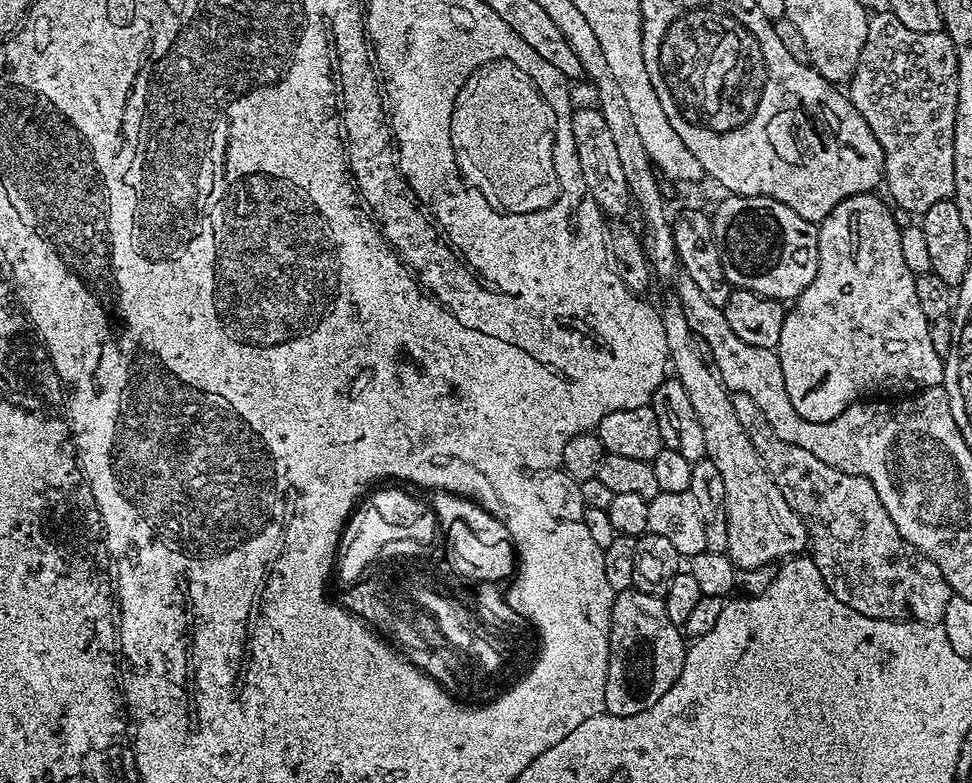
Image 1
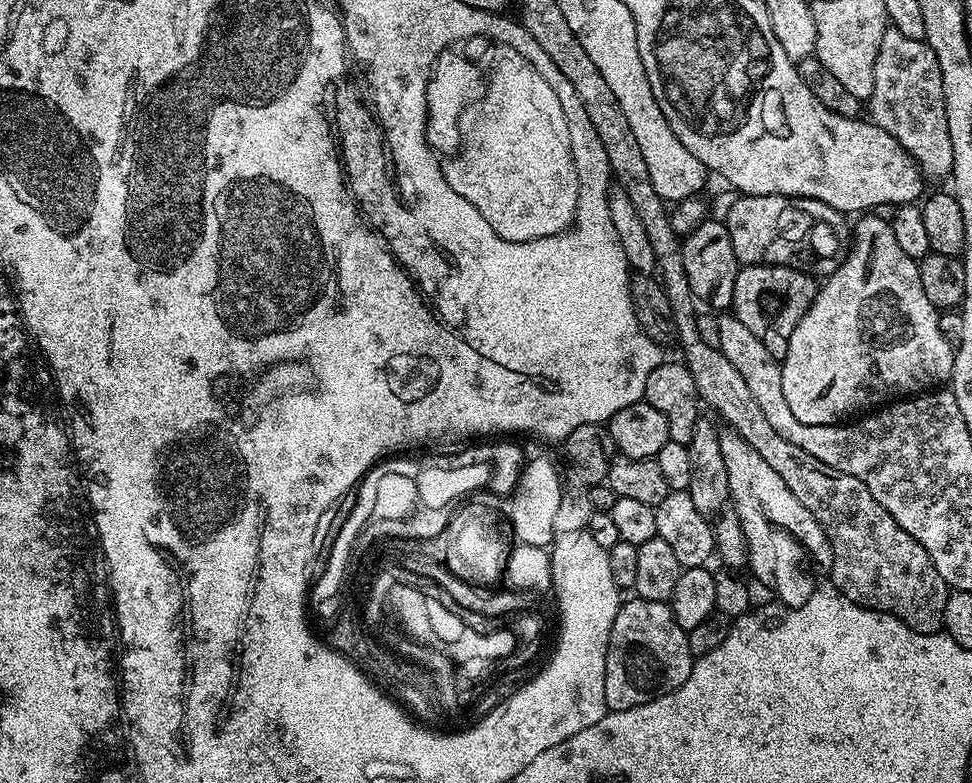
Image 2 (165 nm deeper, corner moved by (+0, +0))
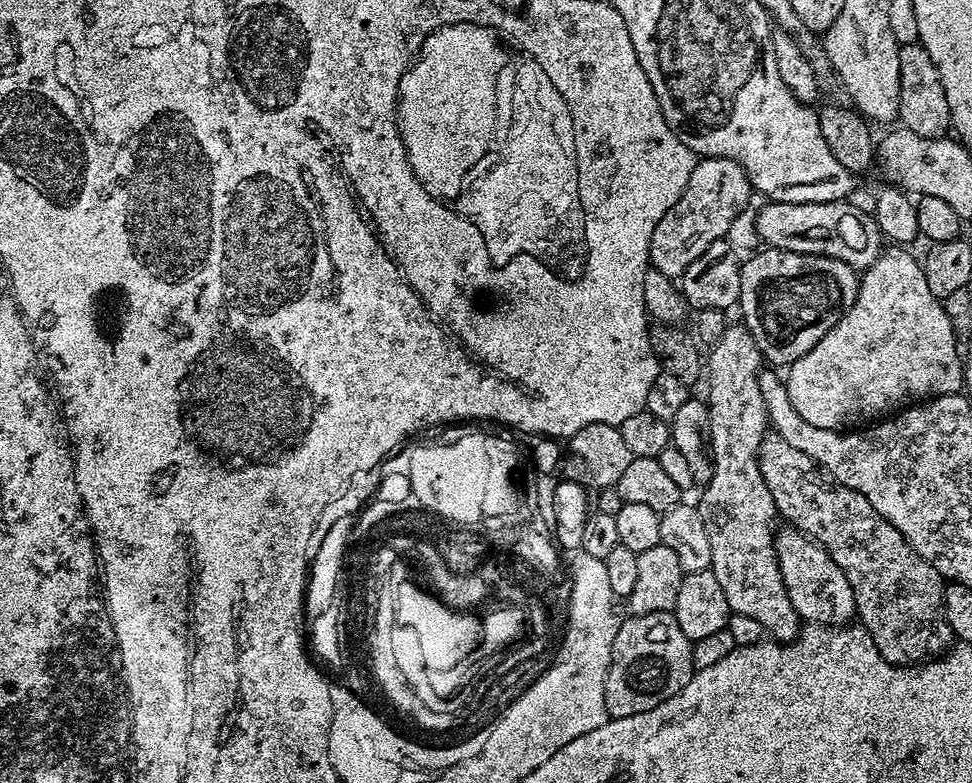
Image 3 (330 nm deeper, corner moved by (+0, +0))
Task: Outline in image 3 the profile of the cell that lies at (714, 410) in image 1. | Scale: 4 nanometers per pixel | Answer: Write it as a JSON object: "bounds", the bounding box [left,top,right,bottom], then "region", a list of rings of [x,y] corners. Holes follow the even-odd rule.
{"bounds":[774,526,856,626],"region":[[[791,526],[781,527],[775,533],[774,543],[786,594],[790,594],[790,602],[801,621],[825,626],[847,625],[851,621],[848,619],[856,616],[856,603],[854,590],[850,590],[850,582],[846,582],[846,574],[842,574],[838,562],[830,558],[819,542]]]}

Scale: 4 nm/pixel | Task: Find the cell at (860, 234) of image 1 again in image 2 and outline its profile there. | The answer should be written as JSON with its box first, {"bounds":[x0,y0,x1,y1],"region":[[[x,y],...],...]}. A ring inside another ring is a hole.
{"bounds":[782,214,954,426],"region":[[[864,214],[855,221],[850,232],[850,247],[847,256],[838,266],[836,272],[831,272],[827,278],[819,285],[817,296],[810,306],[810,310],[794,326],[794,330],[786,338],[788,349],[782,355],[782,394],[786,394],[786,406],[790,406],[790,414],[798,418],[798,422],[809,424],[810,426],[826,426],[827,424],[838,424],[855,417],[857,414],[867,413],[877,406],[883,406],[889,402],[895,402],[901,398],[911,398],[917,394],[923,394],[935,389],[943,382],[952,379],[952,358],[954,355],[953,341],[947,340],[940,329],[940,312],[932,303],[930,298],[926,298],[926,290],[922,290],[922,278],[920,277],[920,266],[917,261],[912,260],[898,246],[897,239],[894,238],[894,230],[891,223],[882,221],[871,214]]]}

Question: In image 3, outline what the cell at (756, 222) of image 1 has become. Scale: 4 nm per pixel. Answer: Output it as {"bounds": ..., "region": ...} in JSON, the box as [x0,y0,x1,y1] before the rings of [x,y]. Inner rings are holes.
{"bounds":[756,202,882,270],"region":[[[775,202],[765,203],[765,208],[760,208],[756,213],[756,228],[759,239],[767,247],[781,248],[783,252],[797,252],[798,254],[810,254],[811,256],[829,256],[838,262],[846,262],[850,267],[857,270],[863,270],[871,266],[877,260],[882,251],[882,235],[879,226],[876,224],[875,215],[864,214],[861,210],[856,210],[846,202],[833,202],[831,204],[778,204]]]}

